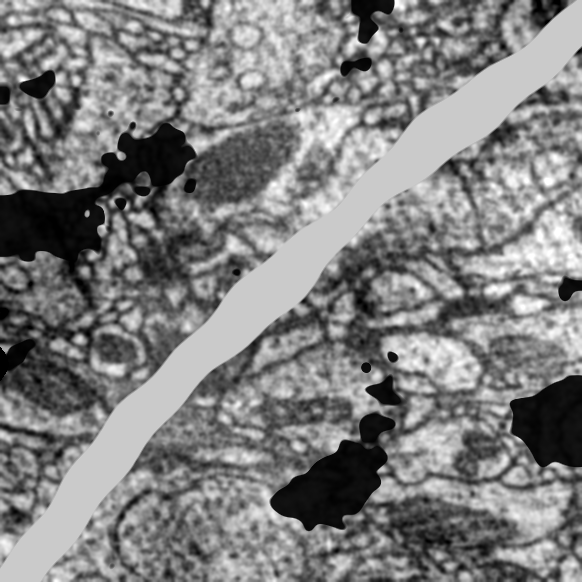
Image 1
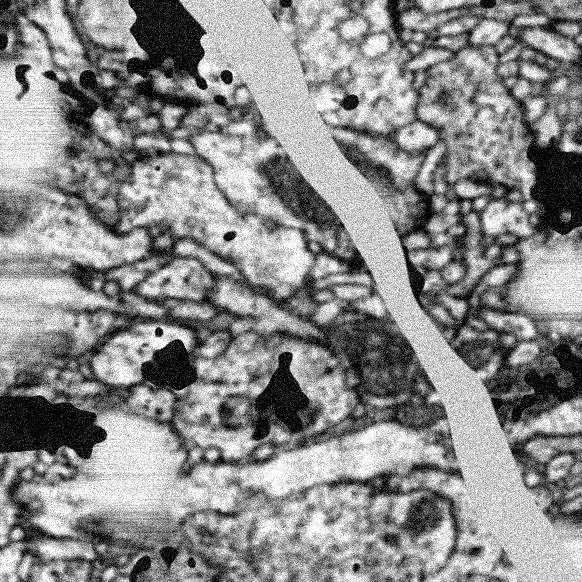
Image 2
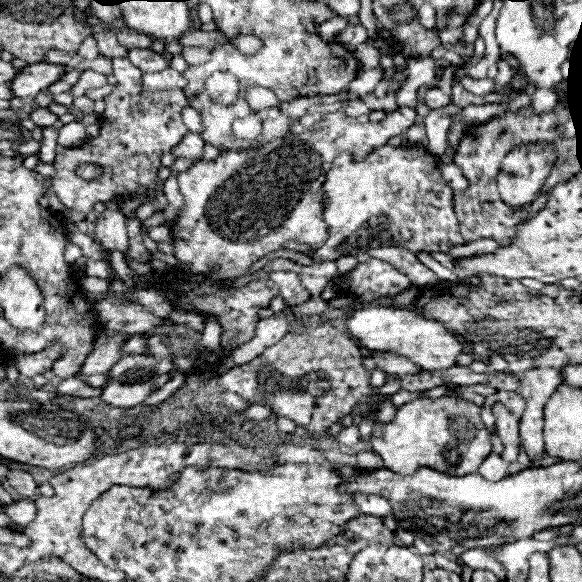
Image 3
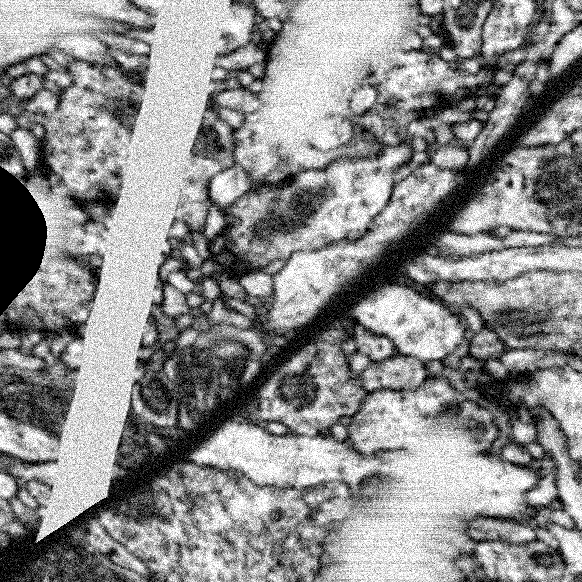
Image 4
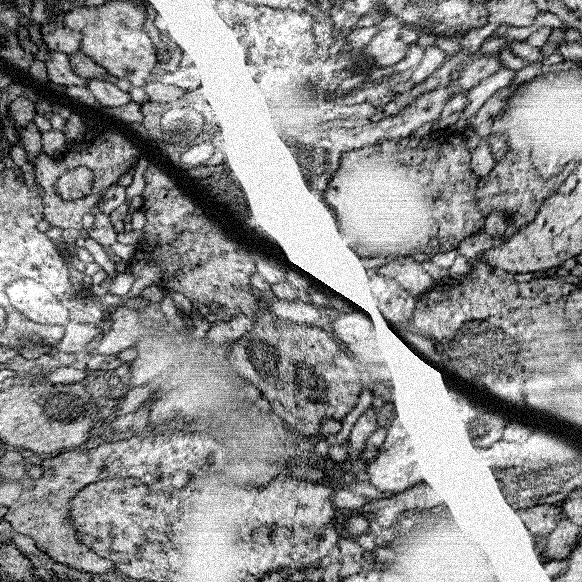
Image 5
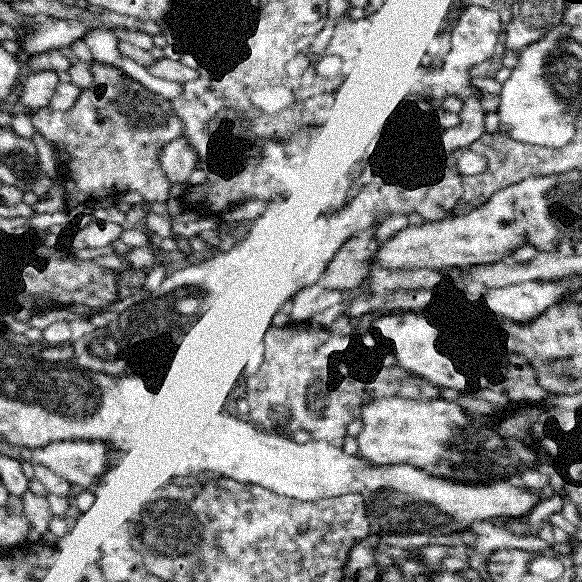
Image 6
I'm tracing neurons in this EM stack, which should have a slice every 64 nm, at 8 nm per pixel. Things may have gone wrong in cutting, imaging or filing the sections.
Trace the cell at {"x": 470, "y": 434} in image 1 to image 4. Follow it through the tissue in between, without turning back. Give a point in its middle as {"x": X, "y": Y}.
{"x": 431, "y": 421}

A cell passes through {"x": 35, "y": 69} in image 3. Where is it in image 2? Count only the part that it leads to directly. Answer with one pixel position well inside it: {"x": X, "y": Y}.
{"x": 550, "y": 44}

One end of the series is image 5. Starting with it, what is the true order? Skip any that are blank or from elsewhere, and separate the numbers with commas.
5, 3, 1, 2, 4, 6

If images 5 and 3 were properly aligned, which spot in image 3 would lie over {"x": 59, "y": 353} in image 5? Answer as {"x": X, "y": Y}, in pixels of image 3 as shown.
{"x": 32, "y": 373}

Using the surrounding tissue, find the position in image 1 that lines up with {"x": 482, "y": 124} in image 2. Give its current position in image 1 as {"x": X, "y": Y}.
{"x": 109, "y": 124}

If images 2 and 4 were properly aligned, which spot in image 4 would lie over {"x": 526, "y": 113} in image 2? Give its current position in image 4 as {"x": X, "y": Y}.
{"x": 42, "y": 124}

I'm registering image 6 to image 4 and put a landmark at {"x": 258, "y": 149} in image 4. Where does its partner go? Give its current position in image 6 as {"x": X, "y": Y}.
{"x": 199, "y": 116}

